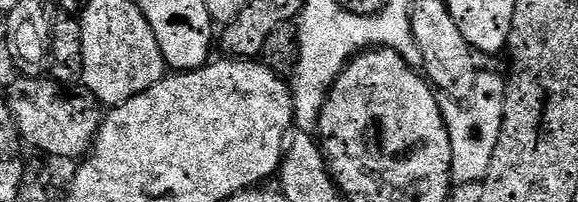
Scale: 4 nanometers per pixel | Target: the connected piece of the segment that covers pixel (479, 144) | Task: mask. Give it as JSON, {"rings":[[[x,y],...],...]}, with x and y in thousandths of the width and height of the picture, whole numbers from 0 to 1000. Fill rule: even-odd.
{"rings":[[[837,356],[832,381],[832,480],[836,460],[836,545],[820,559],[813,515],[787,500],[782,480],[760,480],[760,525],[777,649],[784,787],[780,792],[780,886],[787,916],[834,896],[846,847],[846,787],[860,728],[870,604],[870,515],[877,465],[877,406],[872,366]]]}

